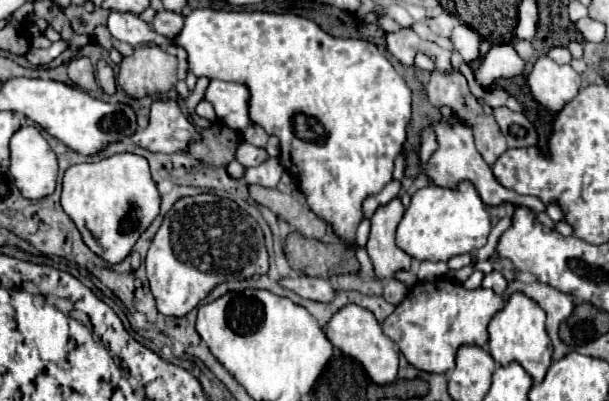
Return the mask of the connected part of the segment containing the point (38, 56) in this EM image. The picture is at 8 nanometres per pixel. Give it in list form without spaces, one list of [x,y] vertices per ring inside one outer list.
[[[60,41],[60,43],[54,43],[50,49],[36,49],[36,47],[30,47],[28,49],[28,53],[26,53],[26,59],[32,63],[32,65],[46,65],[46,63],[50,63],[58,53],[60,53],[60,49],[62,47],[66,47],[68,43],[64,43],[64,41]]]

